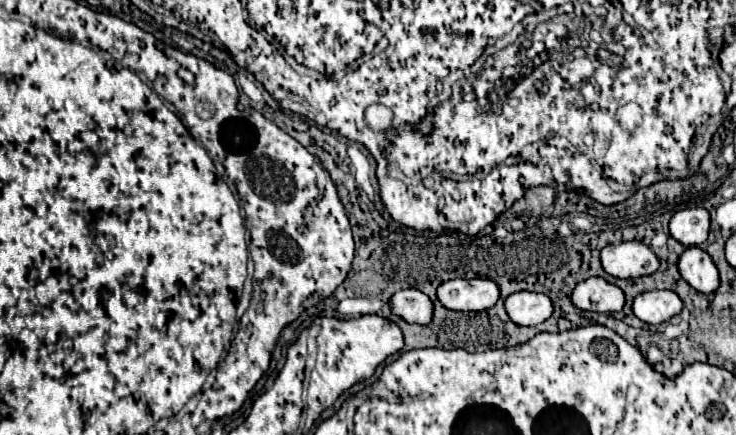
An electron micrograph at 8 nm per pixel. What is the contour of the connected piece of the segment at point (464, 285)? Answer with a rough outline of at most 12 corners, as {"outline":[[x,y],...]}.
{"outline":[[447,280],[439,302],[457,312],[481,312],[499,298],[491,280]]}

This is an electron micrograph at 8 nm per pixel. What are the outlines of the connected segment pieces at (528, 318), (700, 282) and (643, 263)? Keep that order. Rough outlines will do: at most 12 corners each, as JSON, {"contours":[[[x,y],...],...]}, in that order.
{"contours":[[[513,292],[505,310],[517,326],[537,326],[553,314],[545,294]],[[687,248],[681,276],[703,294],[715,292],[719,272],[707,252]],[[643,242],[601,250],[603,270],[615,278],[657,272],[659,260]]]}

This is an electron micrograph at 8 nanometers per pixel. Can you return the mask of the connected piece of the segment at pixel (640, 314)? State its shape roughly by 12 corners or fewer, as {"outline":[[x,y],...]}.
{"outline":[[671,290],[643,292],[633,314],[663,324],[683,310]]}

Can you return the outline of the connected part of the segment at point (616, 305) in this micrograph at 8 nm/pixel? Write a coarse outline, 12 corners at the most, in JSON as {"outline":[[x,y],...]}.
{"outline":[[603,278],[577,284],[571,302],[579,310],[619,312],[621,288]]}

